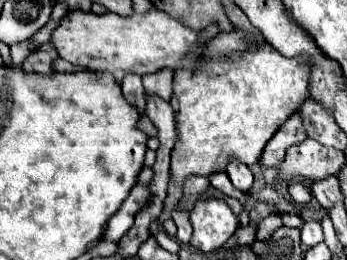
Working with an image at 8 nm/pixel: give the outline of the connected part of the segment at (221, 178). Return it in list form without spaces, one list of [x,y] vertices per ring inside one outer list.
[[[216,173],[216,175],[212,175],[212,177],[210,177],[210,185],[212,185],[214,189],[222,191],[222,193],[228,195],[228,197],[236,197],[240,203],[246,201],[246,193],[240,193],[238,189],[234,189],[234,185],[232,185],[230,179],[226,177],[226,173]]]

